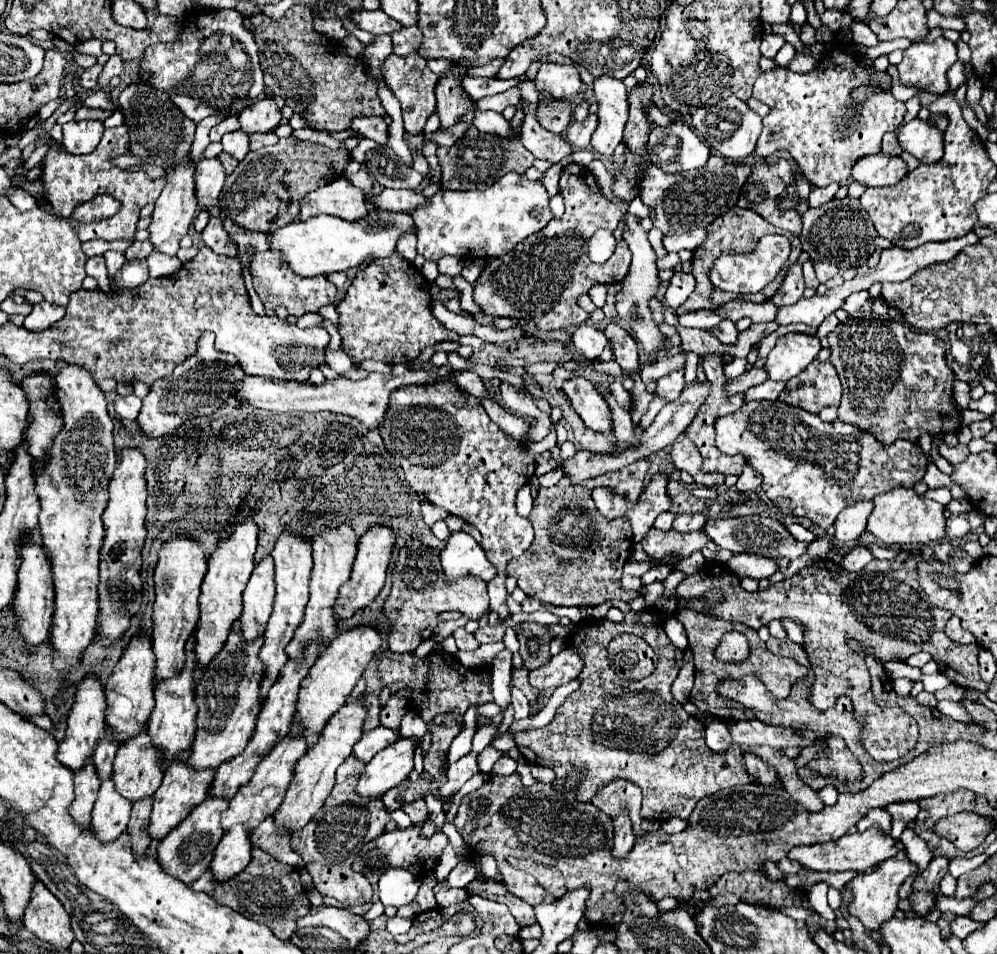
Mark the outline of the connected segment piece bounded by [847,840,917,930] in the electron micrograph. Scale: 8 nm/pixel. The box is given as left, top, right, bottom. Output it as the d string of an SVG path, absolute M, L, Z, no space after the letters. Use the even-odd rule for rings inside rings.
M897 840L895 848L897 848L897 854L891 856L891 858L887 858L887 860L883 860L883 862L879 862L877 870L873 870L869 874L857 874L847 884L851 888L851 892L853 892L853 902L849 904L849 910L851 910L853 916L857 916L863 922L863 926L867 930L879 930L885 920L889 920L889 918L895 916L897 904L899 904L899 888L901 888L901 884L909 876L913 876L917 872L917 864L909 862L901 840Z

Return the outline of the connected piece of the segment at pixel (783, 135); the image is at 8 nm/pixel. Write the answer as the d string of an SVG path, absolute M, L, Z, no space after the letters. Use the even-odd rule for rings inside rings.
M833 38L825 46L829 48L825 48L825 54L821 56L817 70L807 74L795 74L787 68L775 68L771 72L763 72L753 86L753 96L771 108L771 112L763 118L763 132L753 154L755 160L767 160L777 150L787 150L795 158L803 176L813 186L827 186L831 182L845 184L845 180L851 174L851 166L859 158L879 152L883 134L897 130L903 124L905 116L905 104L895 100L891 92L881 92L863 104L855 104L849 98L849 94L855 86L861 86L861 82L865 82L865 70L861 70L861 56L857 56L853 48L839 38Z

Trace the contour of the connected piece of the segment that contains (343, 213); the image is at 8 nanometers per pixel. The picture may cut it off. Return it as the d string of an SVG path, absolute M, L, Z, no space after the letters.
M337 178L315 192L307 194L301 200L301 212L299 220L307 220L319 214L327 216L337 216L347 222L359 222L363 220L369 210L367 210L367 194L353 186L351 180L347 178Z

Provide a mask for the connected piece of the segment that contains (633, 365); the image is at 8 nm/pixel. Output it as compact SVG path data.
M615 322L607 324L603 328L603 334L607 336L607 340L611 342L613 348L613 356L615 362L627 372L633 374L639 370L639 360L637 360L637 344L631 338L631 334L627 330L623 330L621 326L617 326Z

